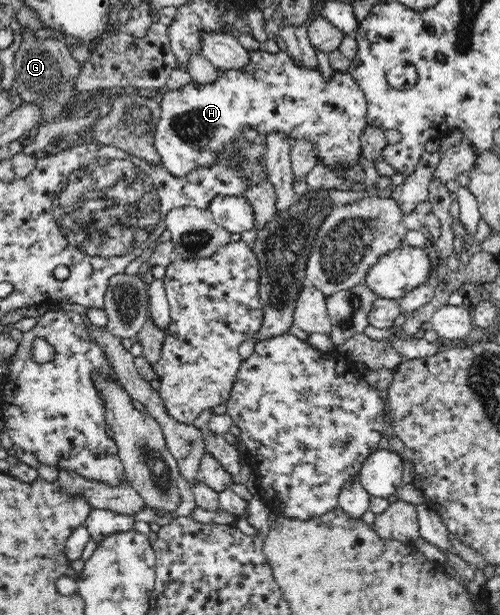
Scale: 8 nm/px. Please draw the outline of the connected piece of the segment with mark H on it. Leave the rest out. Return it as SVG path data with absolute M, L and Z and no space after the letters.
M247 49L248 51L248 64L244 68L217 68L216 67L216 80L214 82L208 82L208 84L200 84L195 80L191 80L188 84L182 86L182 88L174 90L164 90L161 92L161 97L159 98L159 103L161 104L161 117L158 122L156 136L154 136L154 144L156 144L156 149L160 159L162 160L162 167L172 174L172 176L177 176L182 178L193 172L195 169L200 167L212 168L215 164L232 164L232 158L234 158L234 148L236 148L236 142L240 138L244 138L244 130L252 129L260 135L268 136L268 134L279 134L283 138L287 138L289 141L296 140L308 140L315 149L317 155L317 163L324 165L324 167L329 168L334 171L334 173L348 172L352 170L360 160L362 160L362 148L361 148L361 136L367 128L367 100L364 91L360 88L358 81L348 72L342 72L341 70L332 70L332 74L329 78L324 77L320 71L319 66L316 68L298 67L292 61L292 57L287 53L287 51L278 51L277 53L271 53L266 50L257 49Z

